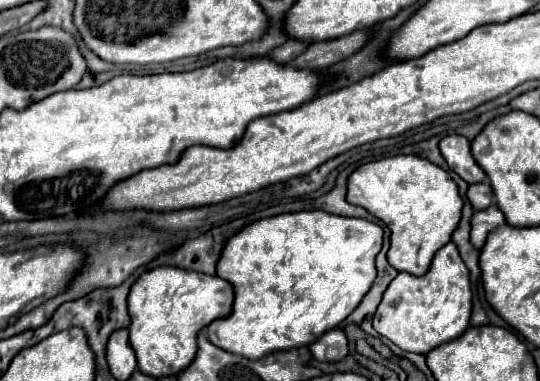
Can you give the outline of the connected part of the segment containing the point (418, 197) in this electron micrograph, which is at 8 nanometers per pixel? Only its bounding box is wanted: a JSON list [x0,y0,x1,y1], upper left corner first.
[347,155,463,275]

